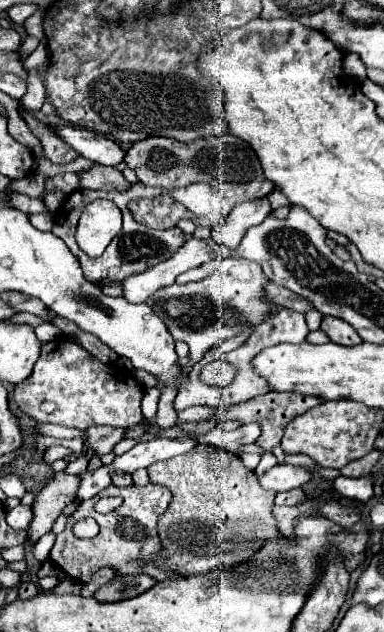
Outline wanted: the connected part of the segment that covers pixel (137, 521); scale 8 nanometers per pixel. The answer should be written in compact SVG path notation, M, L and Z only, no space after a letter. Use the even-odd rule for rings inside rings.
M149 483L147 487L125 487L119 489L115 485L111 485L109 489L105 489L107 495L119 495L123 497L123 505L107 515L101 515L95 511L95 503L97 499L89 499L85 503L81 503L81 507L69 517L67 527L63 533L57 535L57 541L51 549L51 559L65 571L69 573L69 577L81 581L81 583L89 583L93 573L97 573L101 567L113 567L117 571L117 575L139 575L139 573L147 573L157 581L165 581L165 579L173 579L175 573L169 569L159 567L159 553L161 553L161 539L157 533L157 521L159 517L165 513L165 509L171 503L171 493L167 487L161 485L153 485ZM93 517L99 523L99 535L92 539L79 539L73 535L73 525L81 519Z

